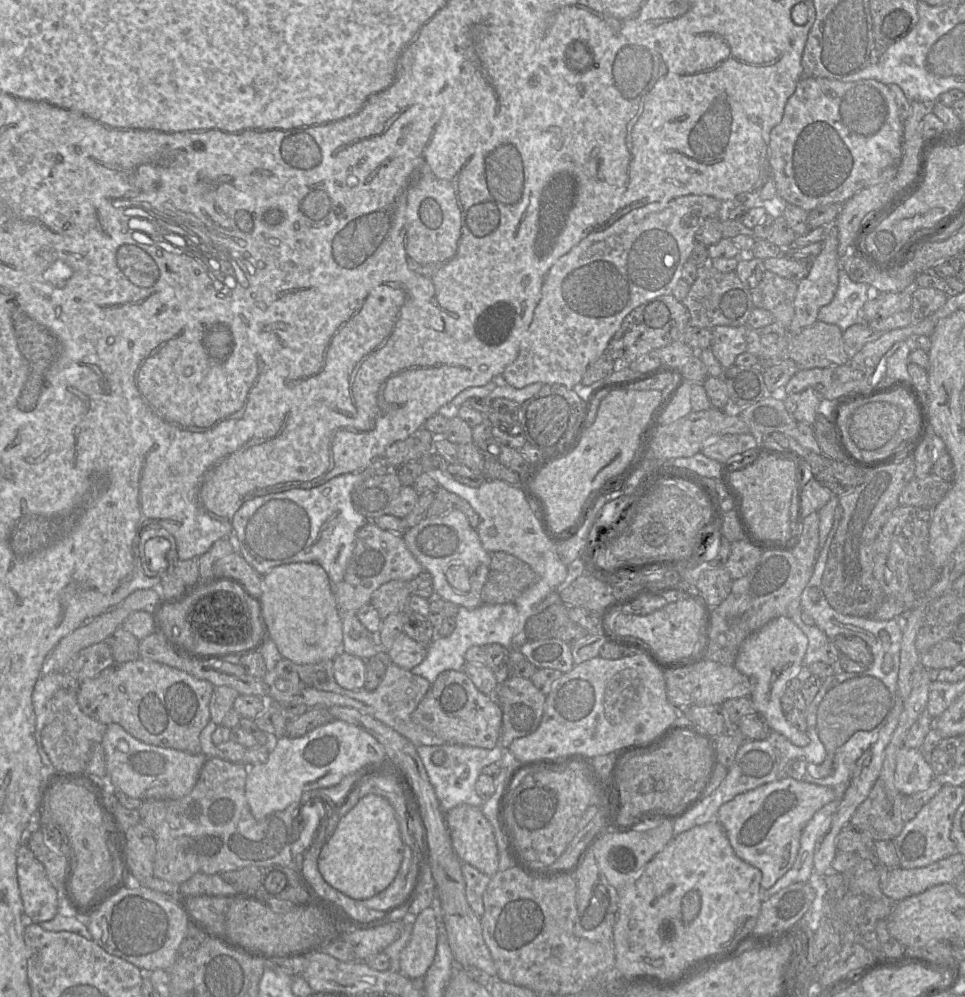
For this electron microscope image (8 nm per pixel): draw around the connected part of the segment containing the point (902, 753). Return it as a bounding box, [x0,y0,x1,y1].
[895,746,935,795]

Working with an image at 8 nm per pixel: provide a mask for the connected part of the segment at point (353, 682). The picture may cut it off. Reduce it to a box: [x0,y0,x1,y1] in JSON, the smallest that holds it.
[333,651,366,689]

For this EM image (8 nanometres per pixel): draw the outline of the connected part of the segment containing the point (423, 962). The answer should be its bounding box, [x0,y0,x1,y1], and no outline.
[400,907,438,981]

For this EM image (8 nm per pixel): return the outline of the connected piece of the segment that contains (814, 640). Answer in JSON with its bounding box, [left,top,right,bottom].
[790,610,843,674]

